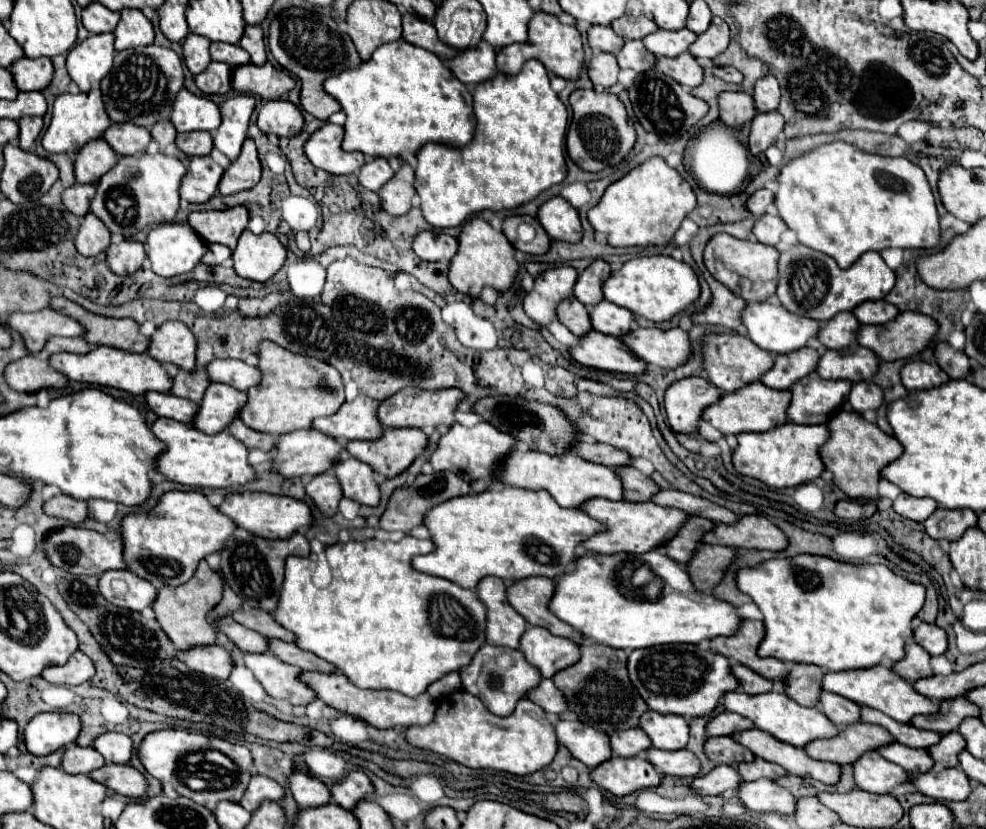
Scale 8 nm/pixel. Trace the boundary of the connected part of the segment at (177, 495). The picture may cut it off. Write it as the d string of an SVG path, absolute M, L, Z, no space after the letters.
M170 491L162 495L154 511L124 517L124 559L132 573L154 583L156 589L160 589L162 585L176 587L186 583L194 575L198 563L204 557L222 551L234 529L236 523L220 513L214 505L210 505L204 493Z

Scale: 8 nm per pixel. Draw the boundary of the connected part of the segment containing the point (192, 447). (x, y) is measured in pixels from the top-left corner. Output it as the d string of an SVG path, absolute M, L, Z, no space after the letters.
M158 419L152 423L152 431L160 441L166 443L166 451L158 459L158 471L176 483L198 489L222 489L246 485L256 477L252 465L248 463L248 449L228 431L206 435L196 427L188 427L186 423L178 423L174 419Z

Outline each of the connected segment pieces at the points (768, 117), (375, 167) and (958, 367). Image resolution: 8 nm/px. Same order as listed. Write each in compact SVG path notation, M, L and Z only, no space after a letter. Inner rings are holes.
M778 111L758 113L752 119L752 129L748 137L748 149L752 155L762 153L770 143L776 141L776 135L784 129L784 117Z
M376 157L376 159L370 159L368 163L364 163L358 169L356 177L362 187L366 187L370 191L378 191L390 177L394 177L394 171L384 157Z
M936 343L934 347L934 357L936 363L952 377L952 379L962 379L968 375L970 371L970 361L964 353L960 353L958 349L950 347L948 343Z

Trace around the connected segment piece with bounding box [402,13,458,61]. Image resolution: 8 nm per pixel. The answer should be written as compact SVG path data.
M406 13L402 15L402 39L438 55L442 61L446 61L458 53L454 47L450 47L438 39L432 23L418 19L416 15L406 15Z

